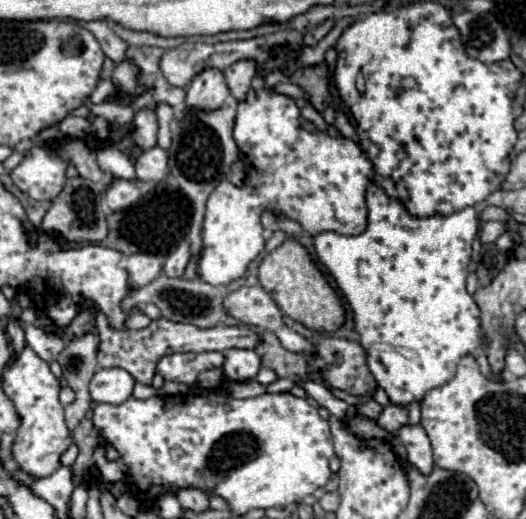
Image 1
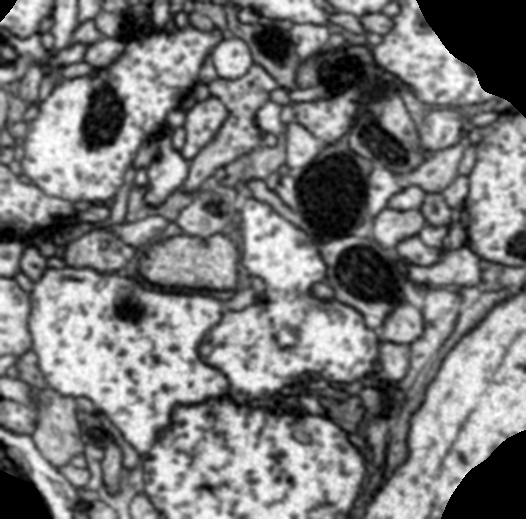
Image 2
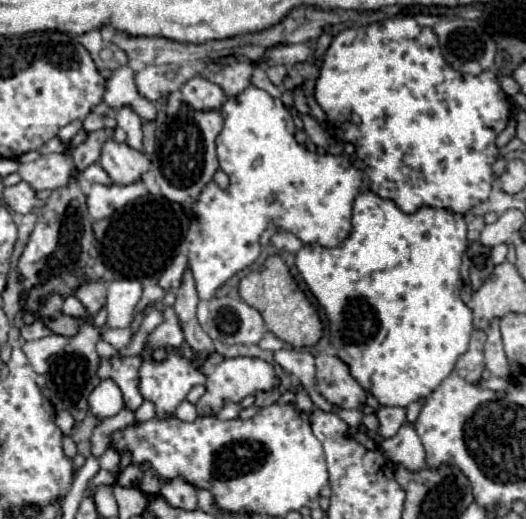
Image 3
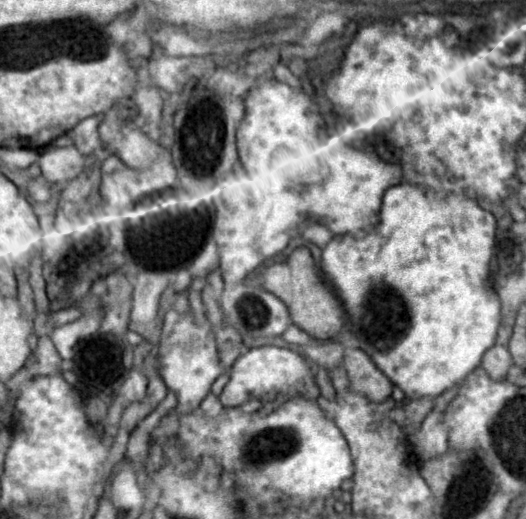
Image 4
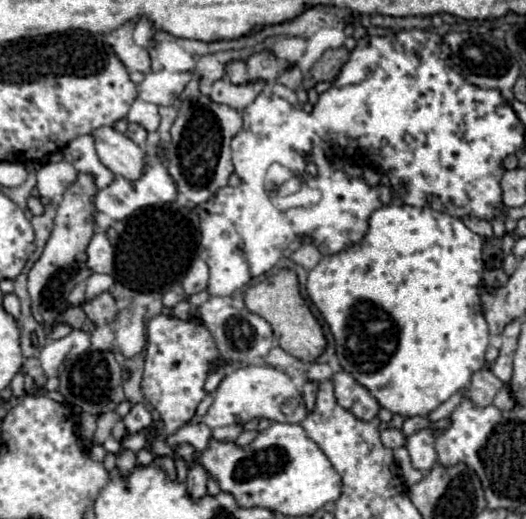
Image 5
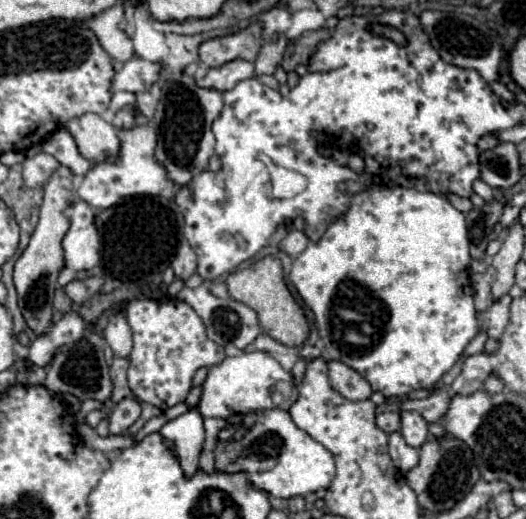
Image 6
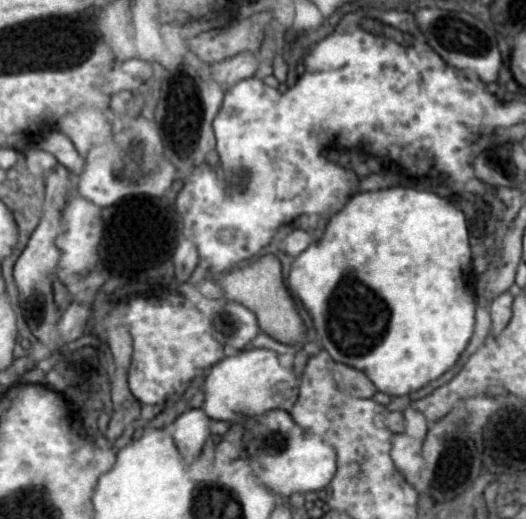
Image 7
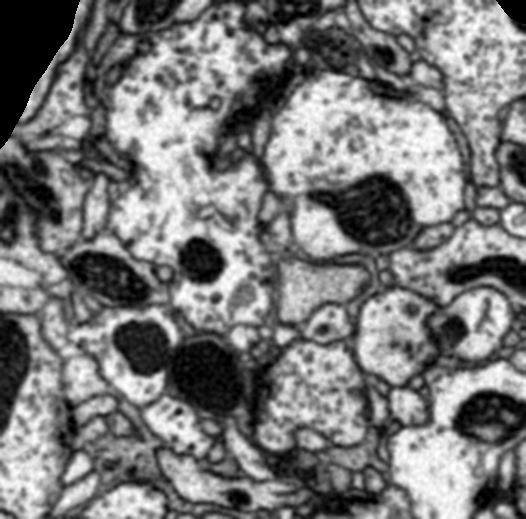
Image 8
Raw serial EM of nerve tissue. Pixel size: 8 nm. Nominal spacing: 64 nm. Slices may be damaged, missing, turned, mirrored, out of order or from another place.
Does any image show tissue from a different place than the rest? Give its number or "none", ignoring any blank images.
none

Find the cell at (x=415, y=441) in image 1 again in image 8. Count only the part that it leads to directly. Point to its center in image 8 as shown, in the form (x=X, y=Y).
(x=487, y=196)

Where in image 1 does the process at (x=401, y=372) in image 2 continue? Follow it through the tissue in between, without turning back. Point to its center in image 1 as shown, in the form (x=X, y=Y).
(x=239, y=76)

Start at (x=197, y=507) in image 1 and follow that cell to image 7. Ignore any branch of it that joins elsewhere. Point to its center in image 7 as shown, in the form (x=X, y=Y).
(x=192, y=428)

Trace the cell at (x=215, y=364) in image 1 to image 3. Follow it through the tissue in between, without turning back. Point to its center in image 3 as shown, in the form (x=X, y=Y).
(x=166, y=383)

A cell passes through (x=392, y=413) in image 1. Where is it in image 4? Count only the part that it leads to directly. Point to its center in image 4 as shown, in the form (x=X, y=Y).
(x=419, y=407)

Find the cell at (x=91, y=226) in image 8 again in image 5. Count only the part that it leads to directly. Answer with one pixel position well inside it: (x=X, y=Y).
(x=239, y=97)

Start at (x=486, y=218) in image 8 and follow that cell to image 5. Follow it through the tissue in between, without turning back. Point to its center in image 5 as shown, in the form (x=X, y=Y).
(x=393, y=438)

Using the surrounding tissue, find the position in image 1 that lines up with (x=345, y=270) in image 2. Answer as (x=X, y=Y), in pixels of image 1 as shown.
(x=206, y=163)

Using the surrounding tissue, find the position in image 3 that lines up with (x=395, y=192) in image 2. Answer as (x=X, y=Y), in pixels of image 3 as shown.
(x=101, y=191)

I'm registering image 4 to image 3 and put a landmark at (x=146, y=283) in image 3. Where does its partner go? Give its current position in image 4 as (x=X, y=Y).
(x=173, y=272)

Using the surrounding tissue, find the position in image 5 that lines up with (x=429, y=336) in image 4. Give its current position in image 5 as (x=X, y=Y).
(x=415, y=359)

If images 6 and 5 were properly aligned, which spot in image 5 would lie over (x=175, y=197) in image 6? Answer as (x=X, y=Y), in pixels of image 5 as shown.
(x=191, y=208)

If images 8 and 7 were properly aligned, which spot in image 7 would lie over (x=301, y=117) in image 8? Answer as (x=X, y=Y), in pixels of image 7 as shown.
(x=410, y=211)

